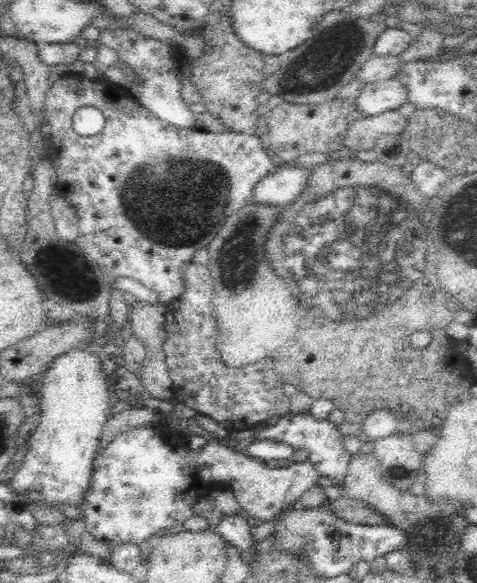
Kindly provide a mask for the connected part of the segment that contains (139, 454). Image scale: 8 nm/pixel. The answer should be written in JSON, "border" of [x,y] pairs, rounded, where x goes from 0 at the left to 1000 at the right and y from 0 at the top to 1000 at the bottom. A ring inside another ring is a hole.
{"border":[[[283,732],[249,743],[237,760],[218,770],[216,780],[195,804],[193,832],[182,849],[182,873],[174,895],[184,914],[226,940],[247,931],[279,931],[289,935],[302,925],[321,925],[331,907],[382,901],[398,890],[403,863],[415,856],[403,849],[411,835],[432,828],[470,828],[493,849],[499,866],[520,887],[537,887],[558,895],[591,878],[595,870],[610,870],[669,818],[648,791],[616,794],[587,803],[566,803],[551,791],[518,782],[495,772],[476,756],[440,756],[423,772],[400,774],[373,763],[371,746],[352,743],[340,732]]]}

